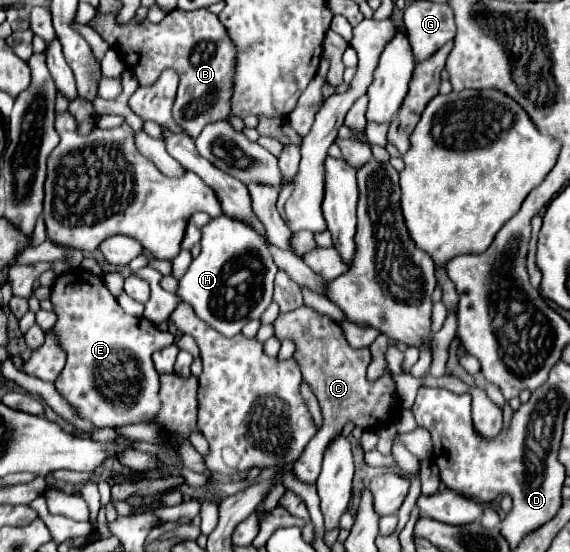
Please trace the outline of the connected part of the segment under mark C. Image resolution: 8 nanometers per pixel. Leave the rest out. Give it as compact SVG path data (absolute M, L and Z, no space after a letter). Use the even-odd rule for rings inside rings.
M307 305L299 307L297 311L281 313L273 325L275 325L275 335L279 339L293 339L297 343L295 359L301 365L305 383L317 397L323 411L321 431L309 441L301 459L297 459L297 465L293 465L293 471L301 481L315 483L321 471L321 453L325 451L329 439L337 435L347 421L353 421L357 427L369 429L375 427L377 423L387 423L391 415L395 415L397 411L395 383L389 375L383 375L375 383L367 381L365 369L371 361L369 349L353 349L347 343L341 327L333 319L319 315Z

